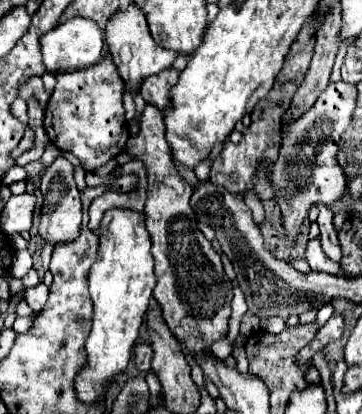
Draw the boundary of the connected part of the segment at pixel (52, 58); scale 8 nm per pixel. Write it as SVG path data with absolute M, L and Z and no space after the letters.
M81 16L69 18L59 26L55 26L51 32L47 32L45 36L41 36L41 54L47 72L89 68L101 60L101 50L103 50L103 30L97 26L97 22Z

